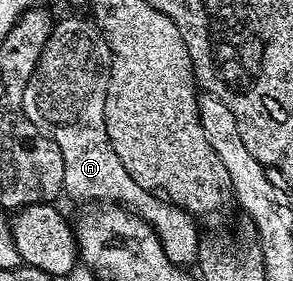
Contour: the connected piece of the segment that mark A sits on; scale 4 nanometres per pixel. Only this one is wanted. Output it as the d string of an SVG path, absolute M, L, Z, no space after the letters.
M88 18L65 19L56 24L49 40L43 45L39 61L27 81L27 89L23 89L23 109L25 116L40 131L45 132L49 138L59 145L59 153L63 153L63 177L65 178L64 194L73 199L82 199L89 203L92 199L98 199L101 205L124 205L128 210L138 214L154 231L157 232L157 240L163 245L167 257L178 265L196 264L198 220L188 211L182 211L180 207L173 206L164 198L158 197L154 192L140 187L123 169L123 161L115 157L115 149L111 149L107 137L107 125L105 124L105 98L107 97L107 81L109 80L109 66L113 64L113 54L109 52L109 43L105 36Z

